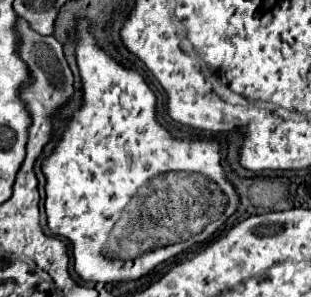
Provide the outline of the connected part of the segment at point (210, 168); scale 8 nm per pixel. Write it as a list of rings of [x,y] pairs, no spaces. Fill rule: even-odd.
[[[79,21],[77,35],[77,63],[83,79],[83,107],[73,113],[69,127],[55,151],[43,161],[43,173],[47,177],[45,213],[51,233],[71,241],[75,249],[75,271],[85,281],[129,281],[147,275],[155,265],[181,253],[183,249],[205,241],[227,219],[225,215],[207,225],[199,235],[155,251],[141,253],[135,259],[105,259],[101,249],[109,237],[109,229],[121,217],[121,211],[137,193],[137,189],[155,175],[169,171],[201,173],[227,195],[227,213],[231,215],[239,203],[235,187],[225,179],[221,167],[221,143],[218,140],[187,141],[171,137],[155,121],[156,96],[139,73],[121,67],[101,49],[97,49],[95,37],[89,33],[89,21]]]

